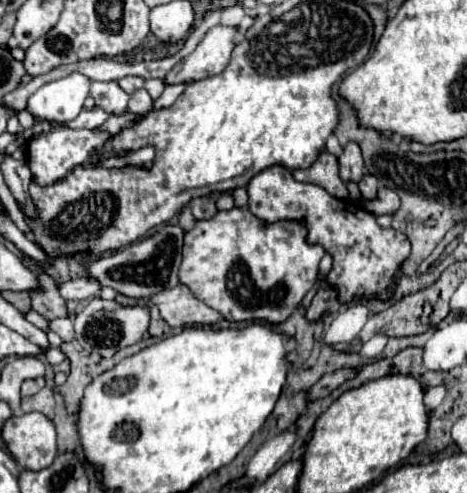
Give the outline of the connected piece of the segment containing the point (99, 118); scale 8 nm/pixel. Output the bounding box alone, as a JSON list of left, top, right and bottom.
[66,106,112,128]

